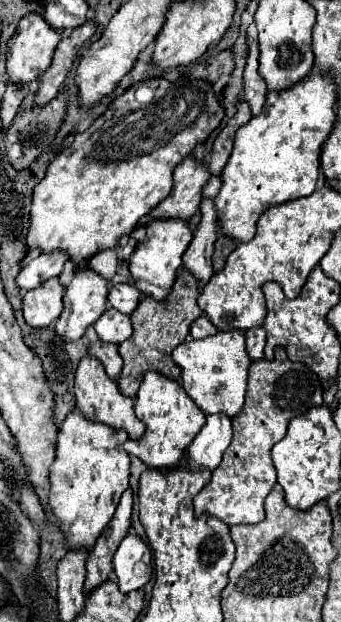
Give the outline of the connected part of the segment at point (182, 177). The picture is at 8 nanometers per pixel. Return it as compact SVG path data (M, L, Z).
M192 154L186 156L174 170L172 192L152 210L150 218L182 218L188 220L200 210L202 188L210 180L206 162L198 162Z

